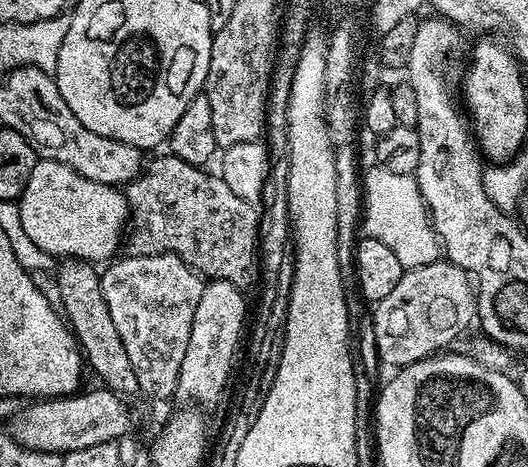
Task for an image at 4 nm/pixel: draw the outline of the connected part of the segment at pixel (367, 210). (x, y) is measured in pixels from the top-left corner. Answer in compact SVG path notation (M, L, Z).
M375 167L362 177L362 229L378 243L386 243L405 270L441 260L440 238L432 229L428 208L424 206L413 174L394 175L394 171Z

